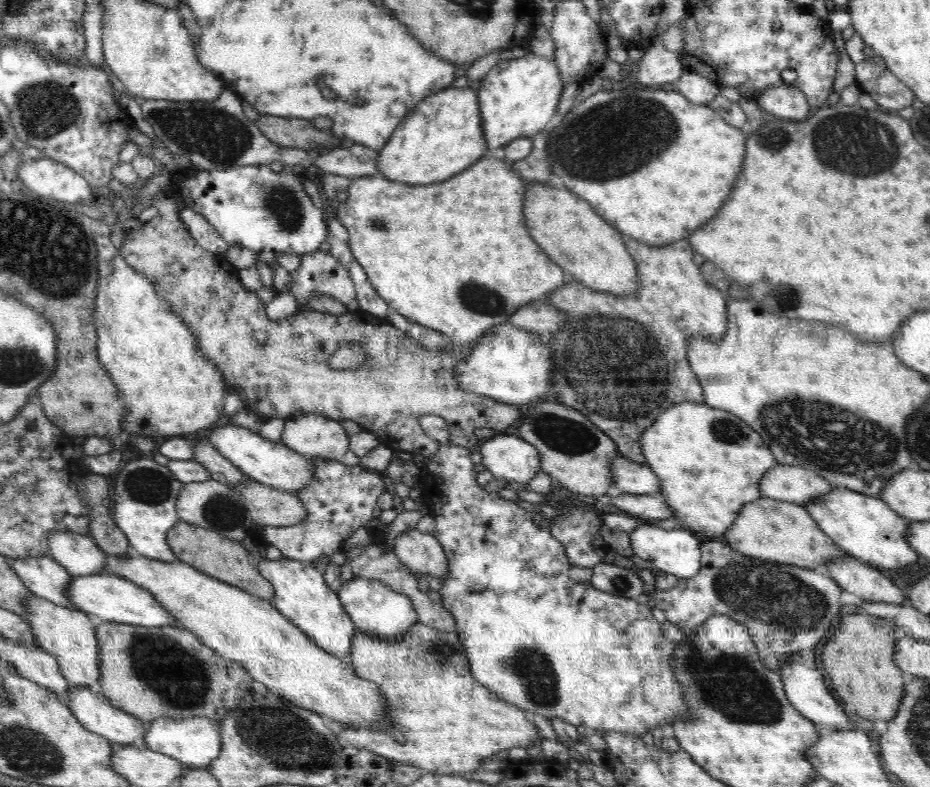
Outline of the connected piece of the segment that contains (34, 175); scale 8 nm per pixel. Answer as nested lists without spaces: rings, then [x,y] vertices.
[[[46,156],[32,162],[24,160],[18,166],[17,174],[22,180],[22,186],[54,200],[80,202],[94,196],[88,181],[82,175]]]

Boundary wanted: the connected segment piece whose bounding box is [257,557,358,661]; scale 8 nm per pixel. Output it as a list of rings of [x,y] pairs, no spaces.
[[[282,557],[279,560],[264,558],[257,565],[257,569],[274,587],[271,602],[275,608],[293,625],[298,625],[298,628],[302,629],[320,648],[336,658],[347,661],[348,652],[352,648],[352,636],[358,630],[350,615],[345,612],[337,591],[330,589],[316,567]]]

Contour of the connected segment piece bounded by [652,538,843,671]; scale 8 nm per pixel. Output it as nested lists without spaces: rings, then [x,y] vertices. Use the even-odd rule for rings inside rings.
[[[714,538],[701,543],[701,568],[691,578],[678,578],[678,584],[670,590],[654,590],[653,601],[656,608],[663,610],[668,622],[684,629],[700,627],[715,615],[725,615],[735,622],[748,627],[750,636],[756,644],[757,653],[764,666],[772,671],[788,662],[790,656],[802,648],[815,648],[826,636],[826,632],[835,626],[832,620],[842,610],[840,594],[842,588],[820,569],[804,569],[775,561],[765,561],[750,557],[733,550],[724,540]]]

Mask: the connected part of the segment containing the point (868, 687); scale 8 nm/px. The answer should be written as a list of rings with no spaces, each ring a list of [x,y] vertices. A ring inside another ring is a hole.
[[[857,612],[840,622],[822,650],[822,664],[836,694],[862,718],[889,721],[898,712],[906,688],[902,671],[893,657],[899,635],[892,620]]]

